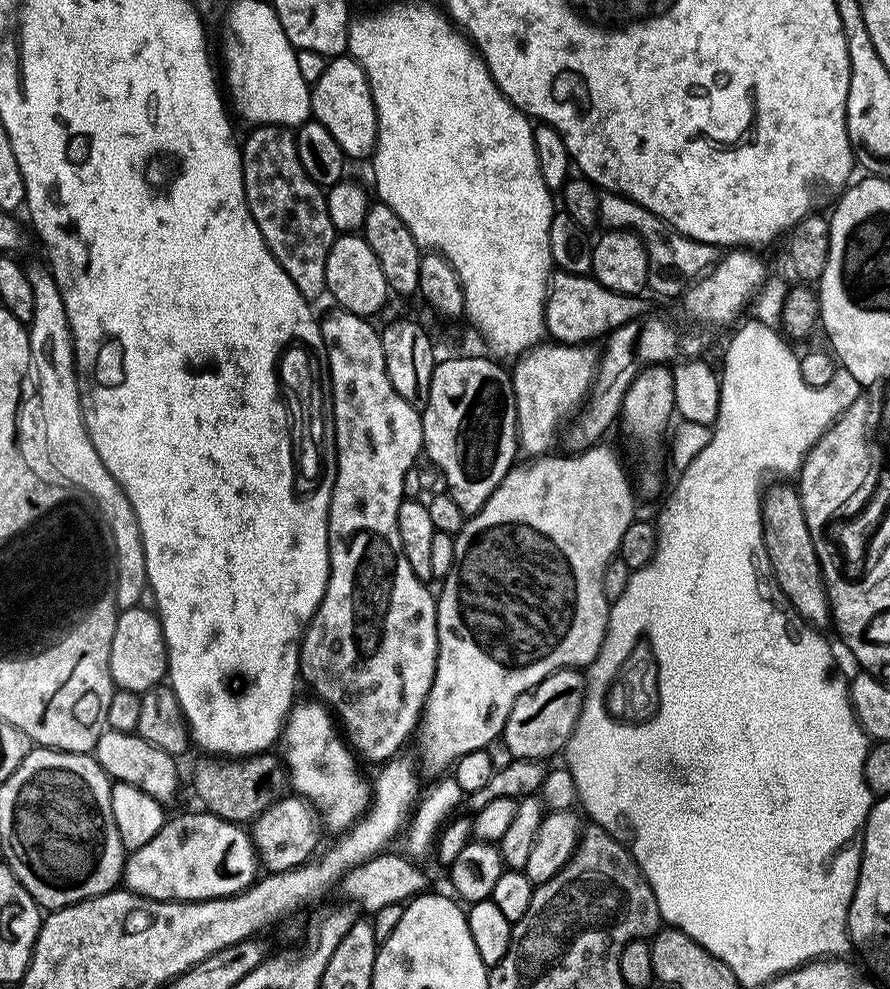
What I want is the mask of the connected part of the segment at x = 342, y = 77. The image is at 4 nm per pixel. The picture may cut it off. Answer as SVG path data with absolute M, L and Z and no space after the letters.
M347 54L329 59L325 64L328 65L321 70L320 77L311 85L312 116L322 126L326 126L330 134L334 134L334 142L342 146L345 157L352 159L353 156L356 160L367 161L376 151L376 107L366 74L357 60Z

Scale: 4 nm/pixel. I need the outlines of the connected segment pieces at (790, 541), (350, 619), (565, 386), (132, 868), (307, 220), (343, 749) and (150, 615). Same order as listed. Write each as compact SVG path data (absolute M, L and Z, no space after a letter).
M795 487L772 488L762 496L762 519L764 521L764 545L770 558L770 566L782 594L791 602L792 608L802 619L813 626L828 624L830 609L828 591L824 585L824 564L821 549L816 549L817 537L810 534L810 526L806 526L806 514L802 510L800 493Z
M333 307L328 317L320 320L320 333L324 339L324 348L328 351L328 374L330 377L330 391L332 393L332 421L336 424L336 481L332 487L332 501L328 507L328 585L324 591L322 602L312 615L312 620L300 641L300 676L313 688L315 695L335 715L340 715L343 735L347 743L361 757L368 760L387 762L397 755L396 752L408 740L408 735L417 731L420 714L424 710L424 703L428 691L436 676L437 662L437 597L428 593L429 585L420 580L414 570L410 570L410 562L406 562L406 554L402 554L402 538L398 538L398 506L405 499L403 496L403 479L406 472L417 467L416 459L424 452L424 421L422 412L417 405L406 402L398 390L390 382L390 374L386 370L384 357L384 342L381 333L376 332L371 319L348 312L344 308Z
M544 342L528 349L515 361L516 369L513 367L510 375L516 399L516 435L519 447L523 451L525 448L529 457L539 458L551 449L548 447L551 446L556 431L558 436L562 425L587 397L598 363L597 349L592 348L595 347Z
M211 810L188 812L185 816L165 819L162 830L150 838L146 846L129 851L124 862L122 884L127 891L137 892L139 896L149 896L151 900L170 900L173 902L199 902L201 900L222 900L245 892L258 879L258 853L252 837L239 828L239 823L224 820Z
M263 124L251 131L248 141L242 144L244 196L248 200L248 209L254 222L258 222L258 230L262 230L266 246L282 270L290 274L290 282L294 282L310 302L316 302L326 292L326 258L338 235L330 222L325 189L302 170L302 162L298 162L296 133L291 127Z
M311 699L305 704L293 703L288 713L282 733L284 760L288 763L288 776L296 787L293 788L295 795L308 801L323 827L325 824L335 834L344 834L368 811L372 784L360 773L357 757L338 731L329 709L319 699Z
M144 606L125 608L117 615L114 626L114 638L110 642L110 674L117 689L125 688L131 692L151 692L168 675L168 647L164 641L164 631L159 615L155 611L147 612Z

